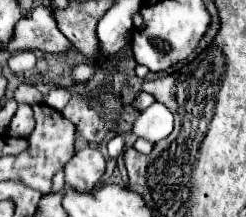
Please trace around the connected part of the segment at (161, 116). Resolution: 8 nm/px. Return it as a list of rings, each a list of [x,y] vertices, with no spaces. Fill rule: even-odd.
[[[154,102],[138,114],[138,118],[132,124],[132,134],[150,144],[158,144],[172,132],[172,122],[172,112],[164,104]]]

